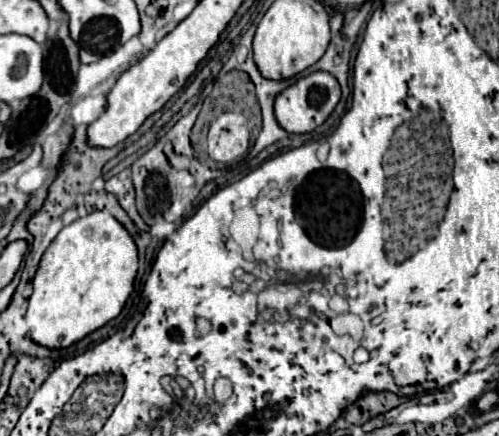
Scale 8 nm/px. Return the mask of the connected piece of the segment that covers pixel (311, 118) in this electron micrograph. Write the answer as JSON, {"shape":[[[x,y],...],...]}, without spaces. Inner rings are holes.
{"shape":[[[315,71],[303,79],[299,79],[297,83],[293,83],[291,87],[287,87],[285,91],[281,91],[277,95],[275,117],[287,133],[311,133],[313,129],[317,129],[319,125],[325,123],[325,119],[337,107],[339,99],[341,99],[341,87],[339,87],[337,79],[331,73]]]}

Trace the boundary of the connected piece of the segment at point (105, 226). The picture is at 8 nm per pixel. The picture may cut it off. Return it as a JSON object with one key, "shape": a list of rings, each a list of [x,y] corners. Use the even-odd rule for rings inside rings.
{"shape":[[[107,211],[89,213],[63,227],[41,255],[33,275],[27,323],[35,343],[47,349],[65,349],[115,319],[137,275],[137,247],[125,227]]]}

